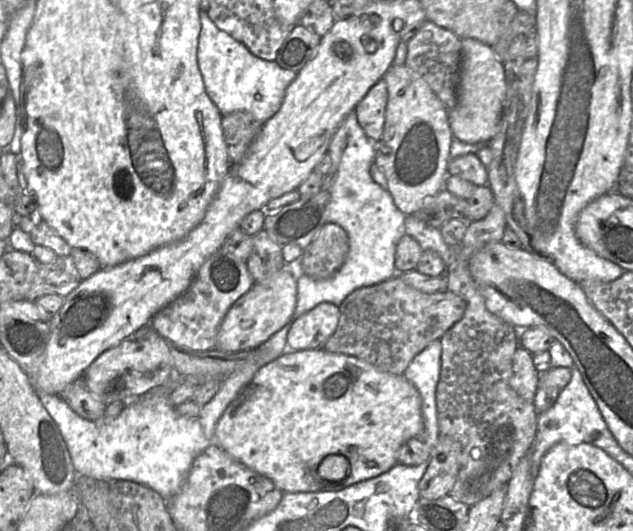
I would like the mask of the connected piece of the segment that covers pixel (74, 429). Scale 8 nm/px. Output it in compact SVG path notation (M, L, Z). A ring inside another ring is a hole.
M173 388L153 389L136 399L129 401L129 403L126 403L125 408L117 417L107 418L107 419L102 417L95 421L91 421L91 420L80 417L76 412L74 412L69 407L67 402L62 397L60 397L60 395L39 393L39 398L40 398L42 404L44 405L46 411L50 415L50 417L54 420L54 422L59 427L63 440L66 443L68 452L71 456L73 467L76 470L78 475L84 475L84 476L91 477L91 478L97 479L97 480L106 480L106 481L125 480L125 481L132 481L132 482L135 482L138 484L142 484L142 485L145 485L145 486L151 488L152 490L156 491L157 493L159 493L168 502L180 491L180 489L185 481L185 478L192 466L194 459L206 447L208 447L212 443L205 437L201 424L200 424L200 421L199 421L199 418L190 419L190 418L180 415L177 412L176 407L174 407L169 400L169 394L172 390L173 390Z

